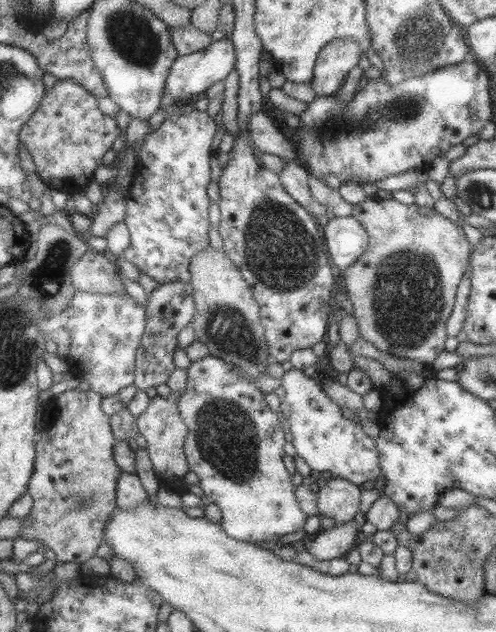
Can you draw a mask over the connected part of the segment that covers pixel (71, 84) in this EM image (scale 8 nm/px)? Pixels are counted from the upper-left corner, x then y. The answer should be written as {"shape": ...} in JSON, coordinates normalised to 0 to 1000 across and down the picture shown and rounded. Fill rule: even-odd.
{"shape":[[[121,125],[109,141],[95,144],[85,168],[42,209],[42,226],[54,231],[69,248],[81,282],[101,297],[125,302],[133,309],[159,307],[177,297],[190,285],[190,271],[208,259],[208,250],[226,237],[230,223],[244,210],[232,185],[210,182],[206,172],[194,166],[194,152],[149,125]]]}

